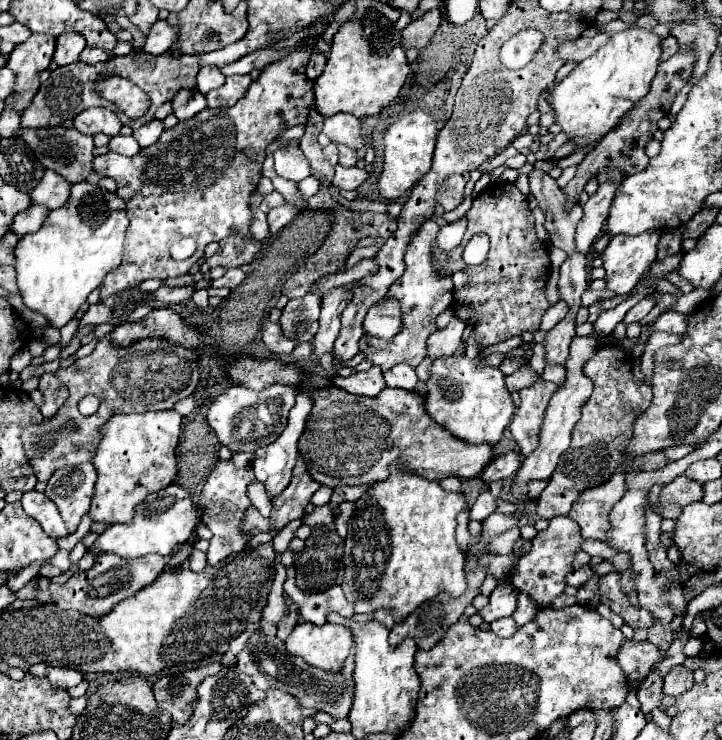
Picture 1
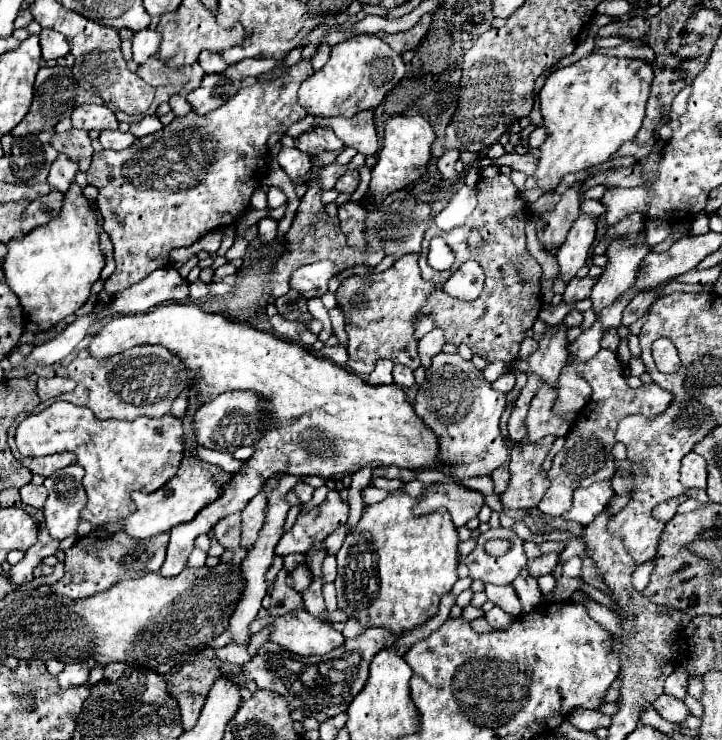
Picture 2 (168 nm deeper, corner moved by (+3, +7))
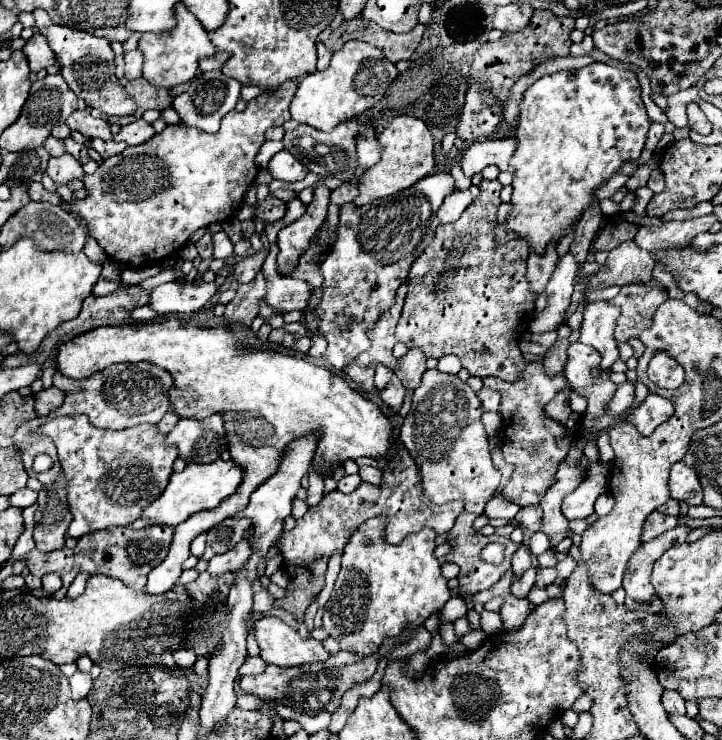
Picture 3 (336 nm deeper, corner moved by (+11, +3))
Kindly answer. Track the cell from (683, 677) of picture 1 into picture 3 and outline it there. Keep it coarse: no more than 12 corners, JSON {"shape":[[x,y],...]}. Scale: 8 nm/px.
{"shape":[[663,691],[669,715],[685,715],[685,701],[677,691]]}

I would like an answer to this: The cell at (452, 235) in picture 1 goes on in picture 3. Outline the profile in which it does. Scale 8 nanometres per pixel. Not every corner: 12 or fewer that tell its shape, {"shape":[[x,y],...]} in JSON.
{"shape":[[477,187],[445,197],[437,211],[441,223],[453,223],[477,197]]}

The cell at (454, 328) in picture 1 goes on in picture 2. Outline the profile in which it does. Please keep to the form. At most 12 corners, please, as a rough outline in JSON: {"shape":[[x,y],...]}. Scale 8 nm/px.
{"shape":[[433,329],[419,339],[421,365],[427,369],[431,359],[443,351],[445,333]]}

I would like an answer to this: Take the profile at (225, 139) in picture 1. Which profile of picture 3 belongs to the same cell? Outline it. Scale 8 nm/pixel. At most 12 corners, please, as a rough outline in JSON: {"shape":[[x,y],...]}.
{"shape":[[297,83],[217,133],[167,125],[69,209],[117,263],[177,253],[237,213]]}

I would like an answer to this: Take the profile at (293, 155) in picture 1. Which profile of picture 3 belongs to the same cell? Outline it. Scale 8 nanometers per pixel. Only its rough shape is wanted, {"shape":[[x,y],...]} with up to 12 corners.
{"shape":[[289,151],[269,161],[269,173],[281,181],[301,181],[309,169]]}

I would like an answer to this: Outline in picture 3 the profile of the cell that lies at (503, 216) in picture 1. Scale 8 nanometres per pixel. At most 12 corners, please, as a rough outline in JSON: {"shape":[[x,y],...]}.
{"shape":[[503,185],[409,269],[395,339],[517,381],[529,247],[495,243]]}

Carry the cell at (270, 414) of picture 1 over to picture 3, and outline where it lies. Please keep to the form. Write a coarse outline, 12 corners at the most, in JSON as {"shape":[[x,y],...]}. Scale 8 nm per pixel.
{"shape":[[223,417],[179,419],[165,439],[185,461],[227,451]]}

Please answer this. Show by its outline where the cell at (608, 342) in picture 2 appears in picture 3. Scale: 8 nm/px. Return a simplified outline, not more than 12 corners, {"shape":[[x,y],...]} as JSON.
{"shape":[[585,305],[581,339],[601,355],[597,375],[619,359],[613,337],[619,307]]}

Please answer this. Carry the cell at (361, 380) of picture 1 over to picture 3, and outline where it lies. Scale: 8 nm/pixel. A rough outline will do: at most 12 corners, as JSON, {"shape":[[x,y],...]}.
{"shape":[[377,365],[375,385],[379,391],[385,389],[393,371],[385,365]]}

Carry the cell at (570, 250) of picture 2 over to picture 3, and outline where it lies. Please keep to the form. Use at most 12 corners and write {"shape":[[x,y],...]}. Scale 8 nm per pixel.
{"shape":[[559,259],[545,289],[547,307],[529,323],[531,333],[557,331],[571,305],[577,263]]}

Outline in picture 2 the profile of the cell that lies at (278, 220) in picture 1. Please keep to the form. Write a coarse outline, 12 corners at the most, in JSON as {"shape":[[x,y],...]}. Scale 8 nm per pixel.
{"shape":[[265,217],[257,223],[263,245],[275,241],[277,221]]}

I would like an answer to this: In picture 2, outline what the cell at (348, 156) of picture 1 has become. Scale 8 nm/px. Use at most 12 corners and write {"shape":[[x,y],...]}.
{"shape":[[337,161],[325,165],[319,173],[323,189],[335,187],[347,165]]}

